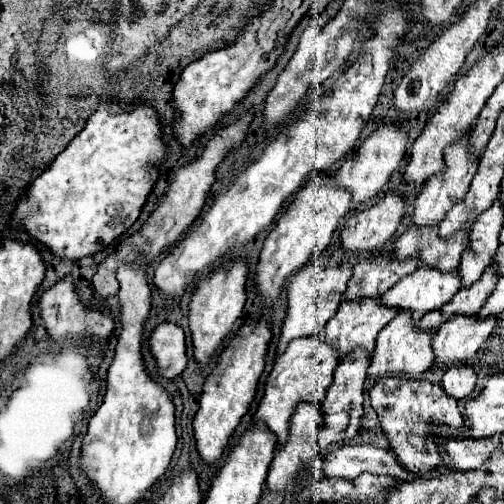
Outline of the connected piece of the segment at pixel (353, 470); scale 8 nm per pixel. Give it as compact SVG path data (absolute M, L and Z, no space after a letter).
M343 444L325 456L317 472L319 476L341 476L349 480L361 472L385 474L397 480L405 480L409 474L389 450L375 444Z

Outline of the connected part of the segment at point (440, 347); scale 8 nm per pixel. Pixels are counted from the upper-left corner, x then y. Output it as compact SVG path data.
M495 316L487 322L479 322L477 318L453 318L445 322L433 336L433 366L439 364L457 364L471 360L481 344L489 338L495 326Z

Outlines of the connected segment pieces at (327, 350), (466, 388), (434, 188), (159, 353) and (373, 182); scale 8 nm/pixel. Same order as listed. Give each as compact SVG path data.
M321 334L291 340L287 350L275 360L275 366L265 382L265 394L253 414L253 424L263 422L277 436L277 446L283 446L289 434L291 416L301 402L323 402L327 388L333 382L333 370L337 366L337 350L321 340Z
M457 364L445 370L443 374L443 390L453 398L465 398L475 388L475 370L467 364Z
M465 136L465 140L453 144L445 150L447 172L437 174L437 176L433 176L425 182L419 196L415 198L415 208L413 208L413 214L411 214L411 226L415 226L415 228L435 228L437 222L441 222L445 218L445 214L457 202L461 202L461 198L465 198L465 194L469 192L469 186L471 186L471 178L477 170L477 160L471 154L467 154L467 148L465 148L467 142L469 142L469 136Z
M159 324L149 336L149 352L155 358L157 374L171 380L179 376L187 364L185 334L175 324Z
M381 126L367 140L363 140L363 144L341 164L333 180L337 180L341 188L351 192L351 210L357 210L359 204L367 204L373 198L377 198L381 188L389 182L391 172L401 164L405 156L405 144L407 144L405 126Z

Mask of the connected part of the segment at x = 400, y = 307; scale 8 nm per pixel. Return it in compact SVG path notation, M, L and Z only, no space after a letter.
M421 266L413 274L401 278L401 282L397 282L391 290L387 290L381 296L381 304L387 308L395 308L397 312L407 312L411 316L411 322L417 324L421 320L421 316L447 304L453 298L453 294L457 294L459 288L461 288L461 284L457 278L457 270L455 272L439 272L429 266Z

